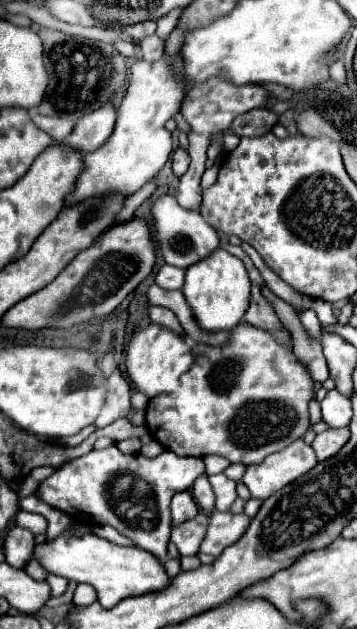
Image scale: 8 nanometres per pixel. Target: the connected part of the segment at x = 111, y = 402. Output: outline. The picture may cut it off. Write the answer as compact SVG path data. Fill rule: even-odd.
M115 369L109 377L109 393L107 393L105 407L103 407L103 411L99 413L99 417L95 421L97 427L105 427L105 425L109 425L109 423L127 415L127 411L131 407L129 389L131 389L131 383L123 375L123 371Z

